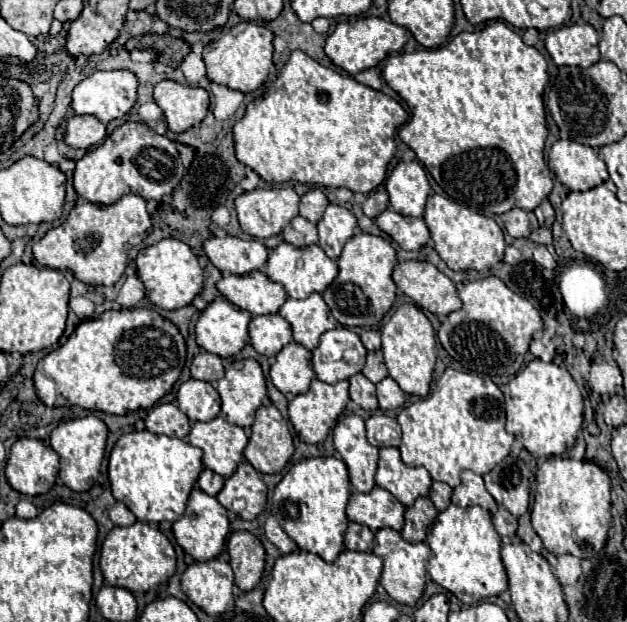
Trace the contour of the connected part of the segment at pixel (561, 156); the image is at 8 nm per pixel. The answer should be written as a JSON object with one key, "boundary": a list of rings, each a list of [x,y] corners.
{"boundary":[[[558,140],[548,152],[548,166],[564,186],[576,192],[586,192],[608,180],[604,160],[590,146],[574,140]]]}

